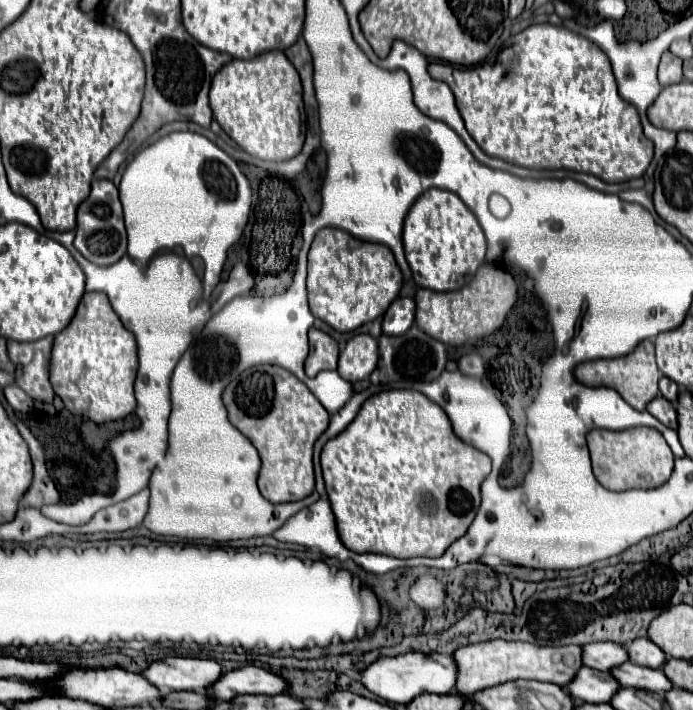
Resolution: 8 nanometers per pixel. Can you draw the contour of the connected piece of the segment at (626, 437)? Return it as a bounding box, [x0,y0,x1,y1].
[586,427,674,491]

